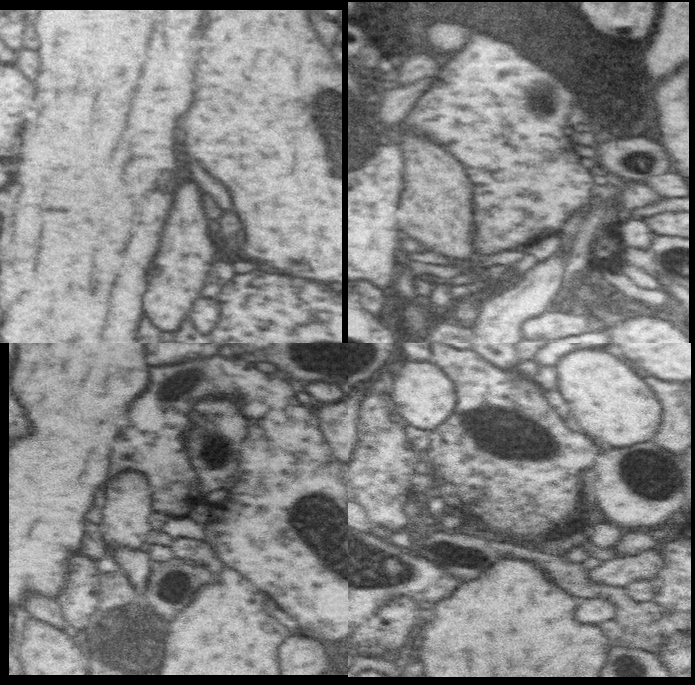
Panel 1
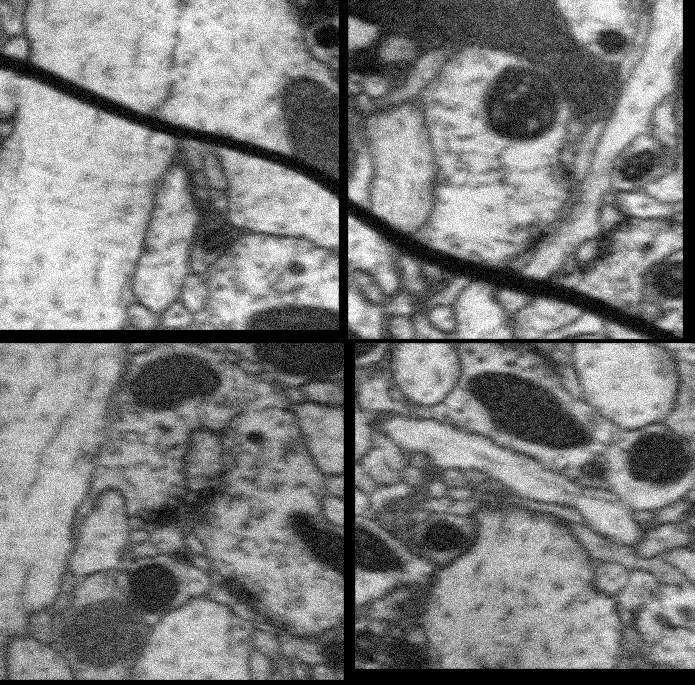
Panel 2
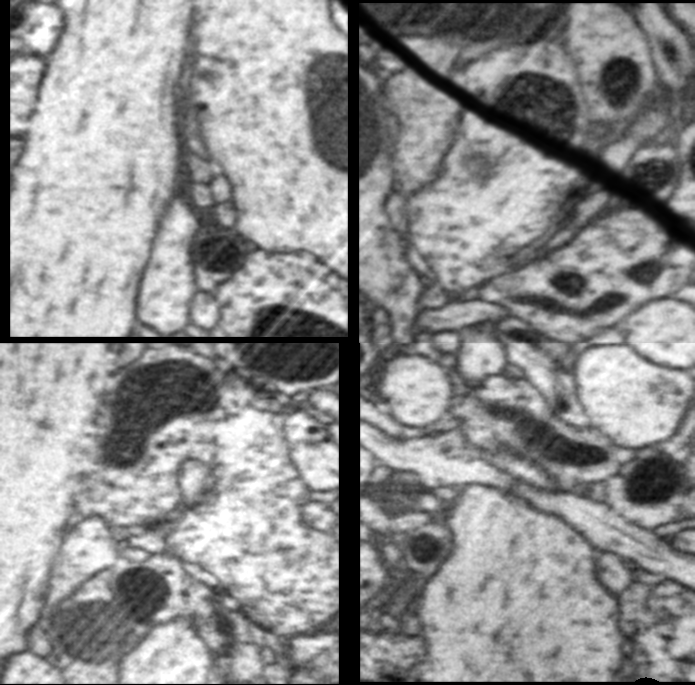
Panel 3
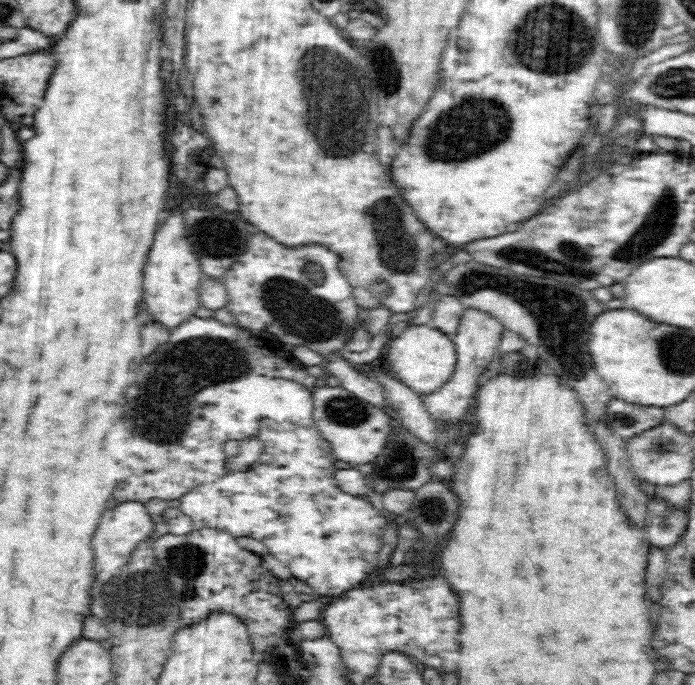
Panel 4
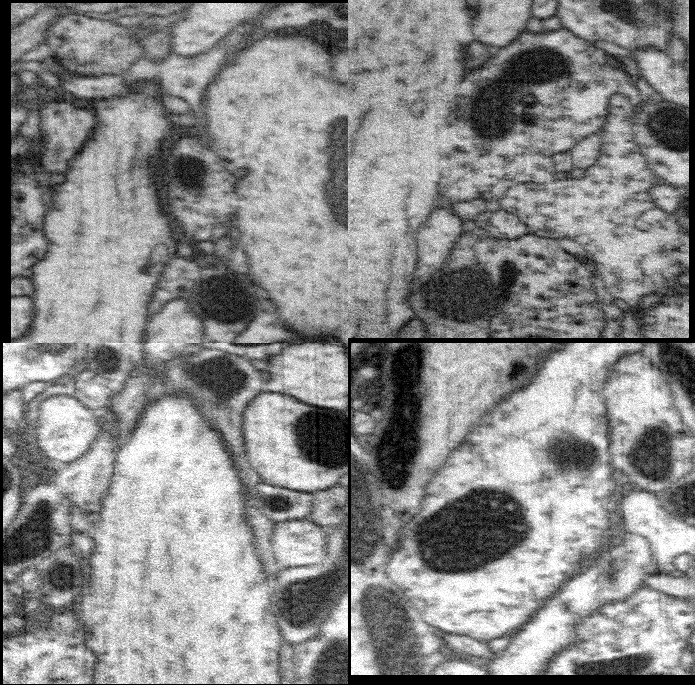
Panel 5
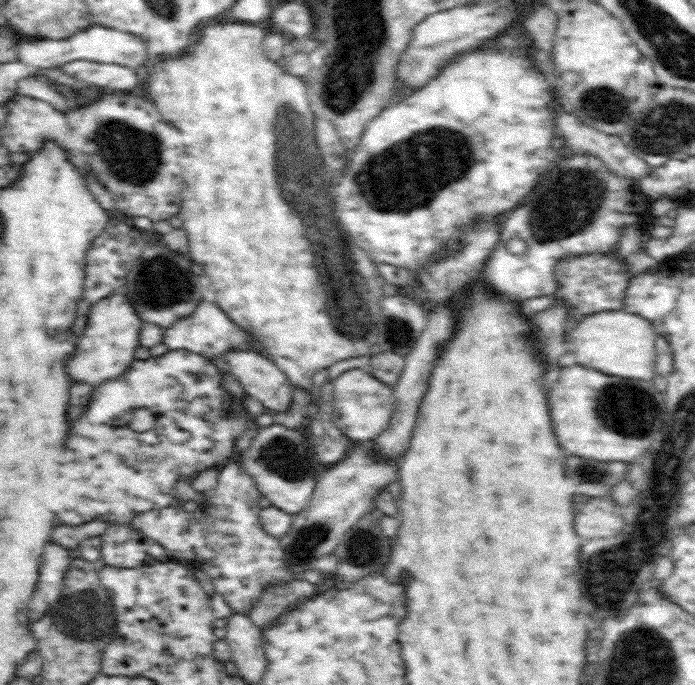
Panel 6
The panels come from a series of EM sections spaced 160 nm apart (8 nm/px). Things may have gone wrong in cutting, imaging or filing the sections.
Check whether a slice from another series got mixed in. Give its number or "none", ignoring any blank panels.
none

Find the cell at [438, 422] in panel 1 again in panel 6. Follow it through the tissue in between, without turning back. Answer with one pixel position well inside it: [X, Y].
[362, 408]

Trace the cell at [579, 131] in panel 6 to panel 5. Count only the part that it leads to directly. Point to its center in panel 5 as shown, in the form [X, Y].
[642, 513]

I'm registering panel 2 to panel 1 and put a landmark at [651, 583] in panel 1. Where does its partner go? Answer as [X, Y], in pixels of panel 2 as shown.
[665, 566]

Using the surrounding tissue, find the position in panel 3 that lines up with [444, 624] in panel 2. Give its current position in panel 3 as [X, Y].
[450, 636]

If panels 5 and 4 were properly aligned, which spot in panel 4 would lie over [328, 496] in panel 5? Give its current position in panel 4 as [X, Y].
[678, 410]

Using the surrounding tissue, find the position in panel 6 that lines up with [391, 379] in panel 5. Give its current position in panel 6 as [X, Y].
[347, 21]

